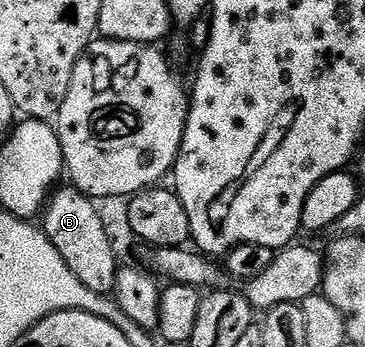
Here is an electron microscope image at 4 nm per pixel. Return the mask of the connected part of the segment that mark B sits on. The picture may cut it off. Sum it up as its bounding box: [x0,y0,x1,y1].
[41,186,119,295]

